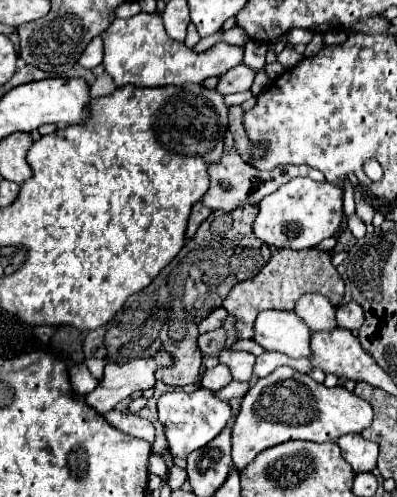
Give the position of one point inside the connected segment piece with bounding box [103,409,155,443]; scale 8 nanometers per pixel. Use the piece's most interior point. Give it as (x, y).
(131, 424)

